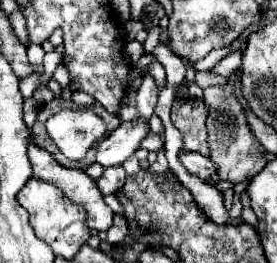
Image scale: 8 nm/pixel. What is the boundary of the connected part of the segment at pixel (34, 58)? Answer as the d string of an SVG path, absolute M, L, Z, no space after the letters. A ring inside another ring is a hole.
M29 45L27 55L29 55L31 67L37 69L37 71L41 71L43 69L43 55L45 55L45 51L41 49L41 45Z

